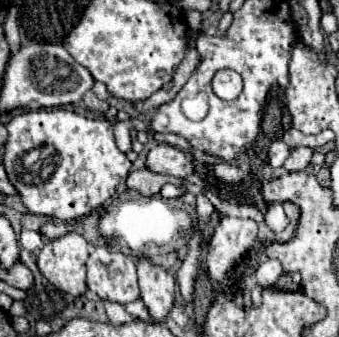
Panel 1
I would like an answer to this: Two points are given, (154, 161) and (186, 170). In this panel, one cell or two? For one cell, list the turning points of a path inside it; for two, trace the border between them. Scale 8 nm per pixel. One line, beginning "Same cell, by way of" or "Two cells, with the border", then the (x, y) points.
Same cell, by way of (170, 164)

